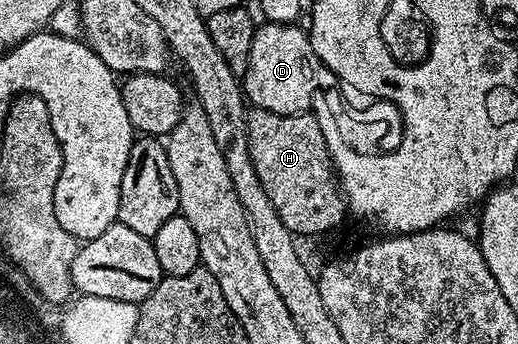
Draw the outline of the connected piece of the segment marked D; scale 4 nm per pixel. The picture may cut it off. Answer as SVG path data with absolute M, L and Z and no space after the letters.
M264 21L253 36L253 48L249 48L249 64L241 75L241 85L246 101L252 107L277 112L278 114L305 114L312 109L317 93L315 87L315 66L320 65L319 58L313 52L310 33L302 30L299 24L277 24Z

